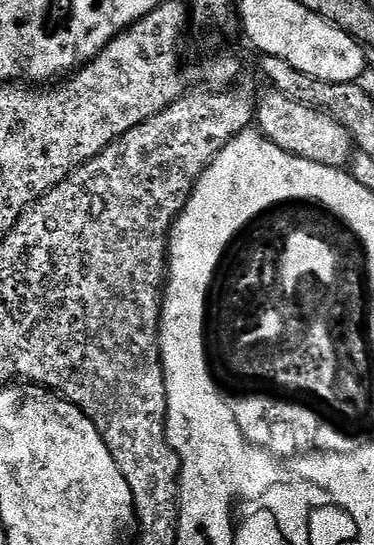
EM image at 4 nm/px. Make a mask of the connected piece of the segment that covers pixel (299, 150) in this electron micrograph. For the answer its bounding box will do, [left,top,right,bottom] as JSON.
[255,88,353,168]

